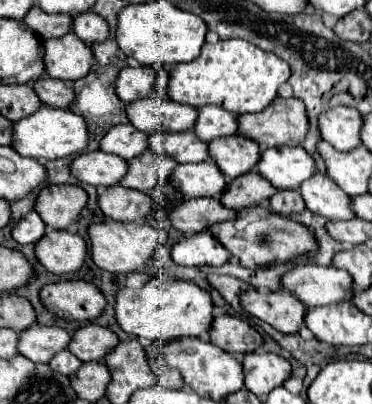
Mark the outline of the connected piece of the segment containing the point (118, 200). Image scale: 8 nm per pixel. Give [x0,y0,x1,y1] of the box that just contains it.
[98,185,154,223]

